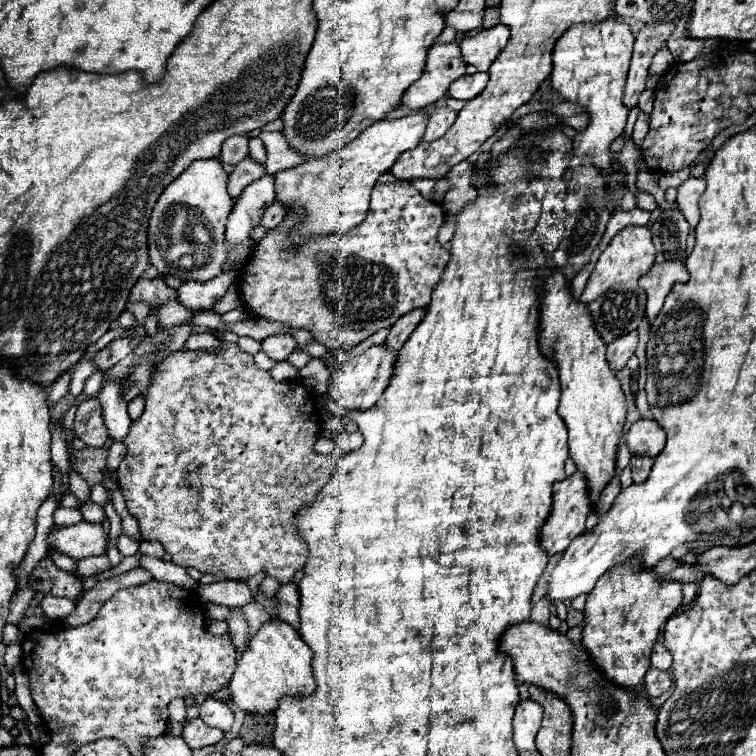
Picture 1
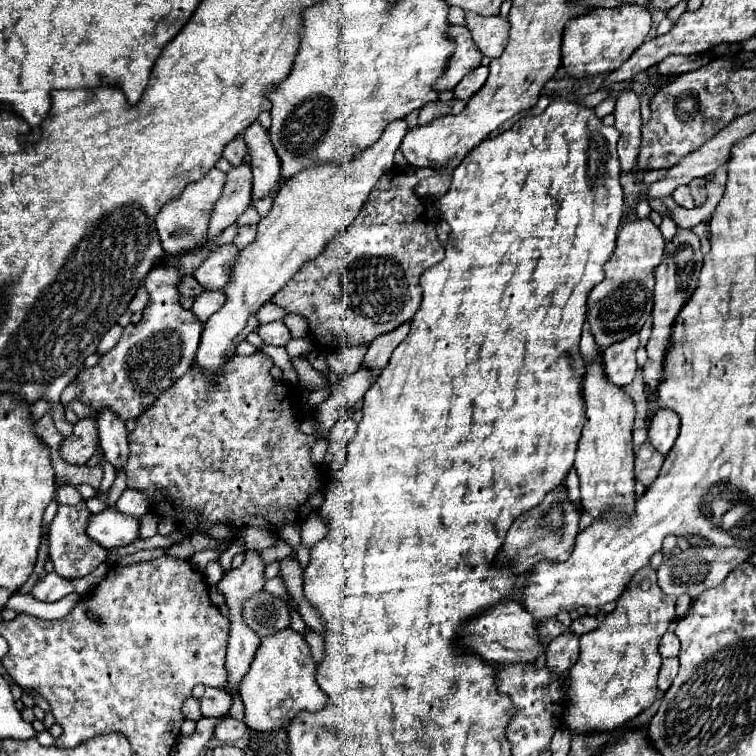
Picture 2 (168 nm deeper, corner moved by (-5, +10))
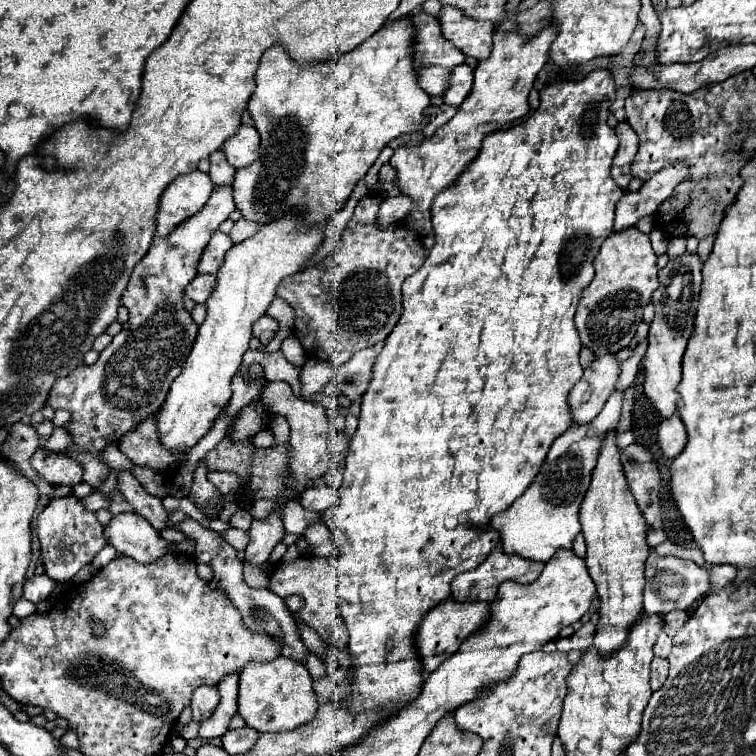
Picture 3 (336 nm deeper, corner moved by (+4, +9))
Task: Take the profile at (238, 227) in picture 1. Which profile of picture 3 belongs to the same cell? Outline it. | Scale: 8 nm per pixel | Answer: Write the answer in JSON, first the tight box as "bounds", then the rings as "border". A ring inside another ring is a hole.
{"bounds":[222,125,260,169],"border":[[[240,125],[238,131],[230,139],[226,139],[222,145],[226,161],[236,169],[256,161],[258,149],[260,149],[260,135],[250,125]]]}

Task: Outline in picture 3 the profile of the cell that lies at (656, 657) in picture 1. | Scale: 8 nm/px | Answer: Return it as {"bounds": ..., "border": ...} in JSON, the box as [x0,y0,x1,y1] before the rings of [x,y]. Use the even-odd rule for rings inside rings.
{"bounds":[654,631,672,657],"border":[[[662,631],[662,633],[658,635],[658,639],[656,639],[656,645],[654,645],[654,655],[658,655],[658,657],[668,657],[670,649],[672,649],[672,639],[670,639],[670,637]]]}

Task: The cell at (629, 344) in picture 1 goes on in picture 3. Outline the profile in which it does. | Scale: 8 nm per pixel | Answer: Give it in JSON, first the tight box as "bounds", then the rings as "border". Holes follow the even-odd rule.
{"bounds":[568,355,620,425],"border":[[[616,355],[596,357],[592,365],[584,369],[582,379],[568,395],[574,425],[586,425],[602,411],[606,399],[614,393],[618,375],[620,365],[616,363]]]}

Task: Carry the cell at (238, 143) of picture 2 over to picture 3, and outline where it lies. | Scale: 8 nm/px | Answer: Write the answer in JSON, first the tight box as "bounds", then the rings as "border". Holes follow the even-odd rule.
{"bounds":[210,151,236,187],"border":[[[216,151],[210,155],[210,179],[214,183],[214,187],[222,187],[222,185],[232,185],[234,181],[234,173],[236,169],[230,167],[230,163],[226,163],[226,157],[222,155],[222,151]]]}

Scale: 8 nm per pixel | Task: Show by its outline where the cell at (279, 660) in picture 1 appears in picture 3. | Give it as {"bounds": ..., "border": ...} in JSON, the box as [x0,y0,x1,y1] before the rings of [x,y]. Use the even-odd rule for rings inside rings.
{"bounds":[238,657,318,733],"border":[[[286,657],[270,663],[248,663],[240,673],[238,687],[238,713],[248,727],[260,733],[292,731],[314,719],[318,709],[318,697],[312,689],[308,669]]]}

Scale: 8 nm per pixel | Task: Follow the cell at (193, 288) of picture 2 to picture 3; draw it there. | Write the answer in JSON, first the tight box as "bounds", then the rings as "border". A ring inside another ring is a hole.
{"bounds":[186,275,216,303],"border":[[[198,275],[186,287],[186,297],[190,297],[196,303],[206,303],[206,299],[212,295],[214,287],[216,287],[216,275]]]}

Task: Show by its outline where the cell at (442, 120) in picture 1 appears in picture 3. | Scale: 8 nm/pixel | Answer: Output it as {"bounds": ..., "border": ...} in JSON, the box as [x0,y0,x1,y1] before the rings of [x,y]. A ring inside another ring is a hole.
{"bounds":[424,105,456,139],"border":[[[438,105],[438,107],[430,107],[430,117],[428,117],[428,125],[426,125],[426,129],[424,129],[424,137],[426,139],[430,139],[434,133],[436,133],[436,129],[440,127],[440,125],[444,125],[446,121],[450,121],[452,119],[452,115],[456,113],[456,109],[454,107],[450,107],[450,105]]]}

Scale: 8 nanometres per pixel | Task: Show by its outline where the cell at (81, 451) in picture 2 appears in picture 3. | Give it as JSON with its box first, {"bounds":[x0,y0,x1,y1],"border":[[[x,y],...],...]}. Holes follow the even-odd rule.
{"bounds":[30,449,82,487],"border":[[[38,449],[32,457],[30,457],[32,467],[36,469],[36,473],[46,479],[48,483],[60,487],[74,487],[82,481],[82,467],[80,463],[74,463],[74,459],[62,455],[62,453],[50,453],[44,449]]]}

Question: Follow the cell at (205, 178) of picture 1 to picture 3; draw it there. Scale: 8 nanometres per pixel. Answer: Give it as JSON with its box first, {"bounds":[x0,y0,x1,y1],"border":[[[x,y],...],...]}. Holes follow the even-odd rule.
{"bounds":[156,171,214,235],"border":[[[202,171],[178,175],[160,195],[156,211],[156,235],[168,235],[178,223],[196,215],[210,199],[214,185]]]}

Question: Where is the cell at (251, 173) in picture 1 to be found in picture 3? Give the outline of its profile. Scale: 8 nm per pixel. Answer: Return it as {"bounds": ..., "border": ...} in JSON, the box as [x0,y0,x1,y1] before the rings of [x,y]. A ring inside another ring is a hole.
{"bounds":[46,187,234,489],"border":[[[218,187],[198,215],[174,227],[166,237],[156,235],[146,257],[132,269],[122,295],[122,305],[128,309],[128,327],[112,339],[94,365],[78,365],[70,375],[56,379],[50,389],[46,405],[70,413],[68,433],[72,443],[62,453],[82,465],[82,479],[90,487],[98,489],[108,477],[110,467],[100,459],[104,447],[118,443],[138,423],[156,415],[172,381],[182,371],[192,349],[192,331],[194,337],[198,331],[198,325],[184,307],[184,289],[198,275],[196,269],[210,235],[234,209],[232,187]]]}

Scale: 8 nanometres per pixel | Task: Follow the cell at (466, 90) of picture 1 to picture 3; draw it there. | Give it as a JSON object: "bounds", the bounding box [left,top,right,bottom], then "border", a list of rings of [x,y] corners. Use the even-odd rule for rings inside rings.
{"bounds":[442,65,474,107],"border":[[[458,65],[458,67],[452,69],[450,83],[448,83],[448,87],[446,87],[444,95],[442,95],[446,105],[452,105],[452,107],[462,105],[462,101],[466,99],[466,95],[472,89],[472,81],[474,81],[472,75],[474,75],[474,71],[468,65]]]}

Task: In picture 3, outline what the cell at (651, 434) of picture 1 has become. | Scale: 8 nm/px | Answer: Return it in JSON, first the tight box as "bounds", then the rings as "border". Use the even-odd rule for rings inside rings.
{"bounds":[658,415,688,459],"border":[[[678,415],[664,419],[658,427],[658,445],[664,451],[666,457],[674,459],[678,453],[682,453],[684,445],[688,441],[688,433],[686,427],[682,423],[682,419]]]}

